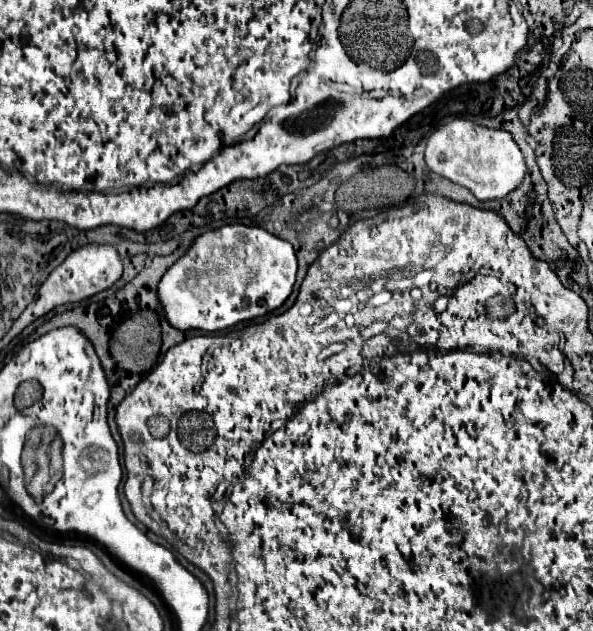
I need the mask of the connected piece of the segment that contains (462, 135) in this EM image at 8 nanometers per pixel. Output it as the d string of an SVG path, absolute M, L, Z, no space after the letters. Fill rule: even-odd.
M452 120L438 128L426 146L426 164L432 172L468 188L478 200L502 200L522 186L528 172L524 154L506 130L492 130L470 120Z

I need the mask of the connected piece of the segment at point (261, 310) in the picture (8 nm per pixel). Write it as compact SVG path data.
M228 224L218 230L204 232L194 240L190 250L162 276L158 284L158 296L164 306L164 314L168 322L180 330L206 330L216 332L230 328L242 320L252 320L270 314L280 308L286 298L292 294L292 286L296 282L296 254L290 242L270 234L260 226L244 226L244 224Z

